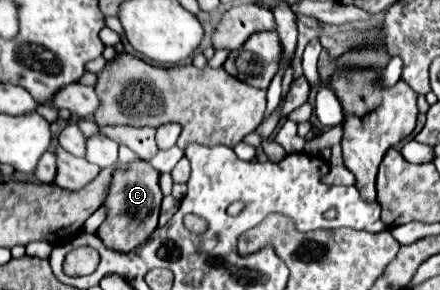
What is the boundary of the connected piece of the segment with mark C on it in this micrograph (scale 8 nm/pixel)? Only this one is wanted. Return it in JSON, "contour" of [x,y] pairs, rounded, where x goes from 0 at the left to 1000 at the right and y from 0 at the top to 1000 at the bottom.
{"contour":[[[302,559],[293,586],[257,593],[257,641],[248,648],[248,683],[239,690],[248,731],[239,766],[225,779],[220,814],[234,841],[266,869],[298,869],[307,848],[330,834],[339,807],[357,786],[361,710],[366,710],[366,655],[361,655],[361,593],[339,572],[339,559]]]}

